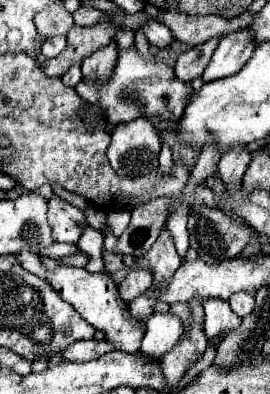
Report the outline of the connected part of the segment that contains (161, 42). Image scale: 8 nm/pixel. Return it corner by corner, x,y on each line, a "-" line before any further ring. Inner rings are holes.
148,21
142,29
144,29
150,45
154,45
154,47
158,47
158,49
168,49
168,47
176,41
174,35
172,35
172,31
170,31
166,25
162,25
162,23

